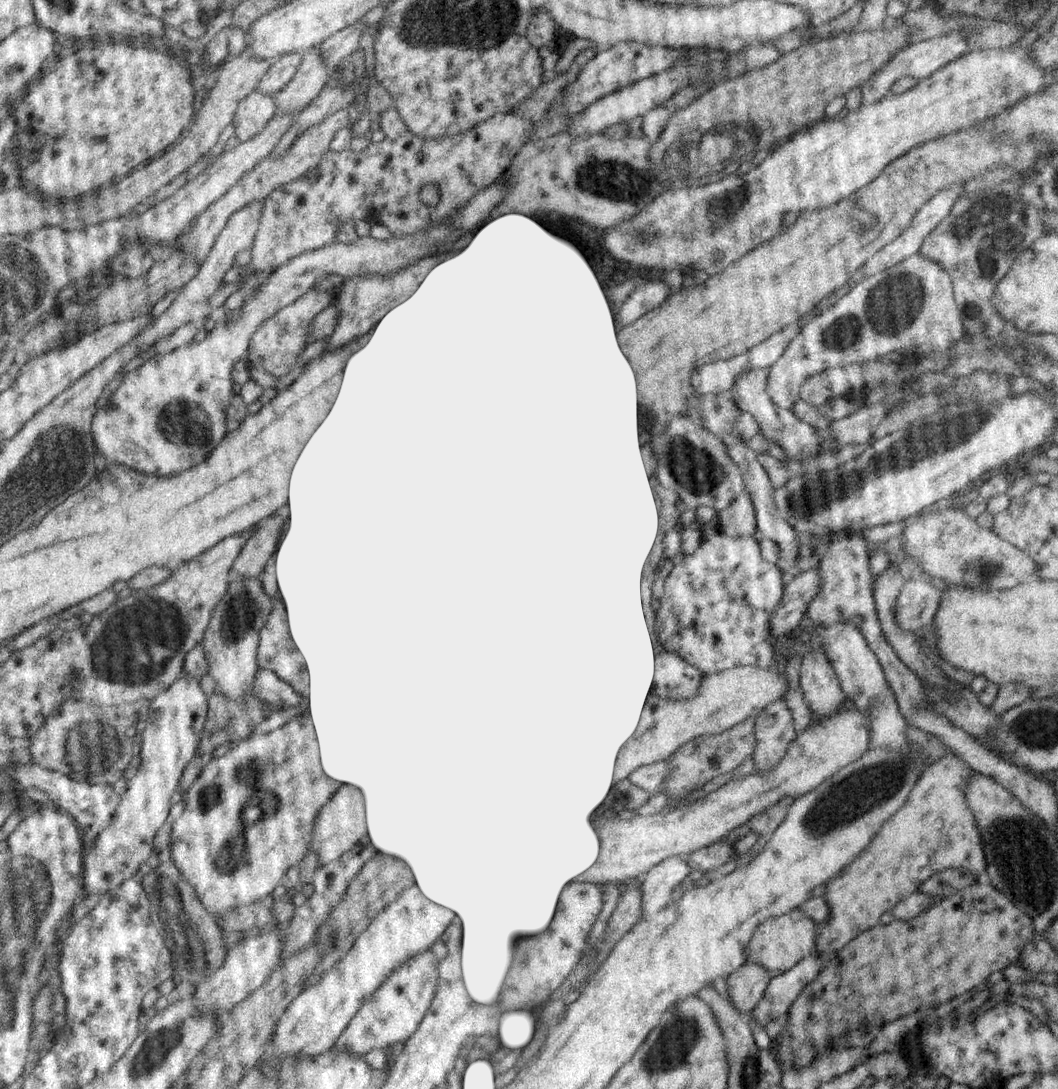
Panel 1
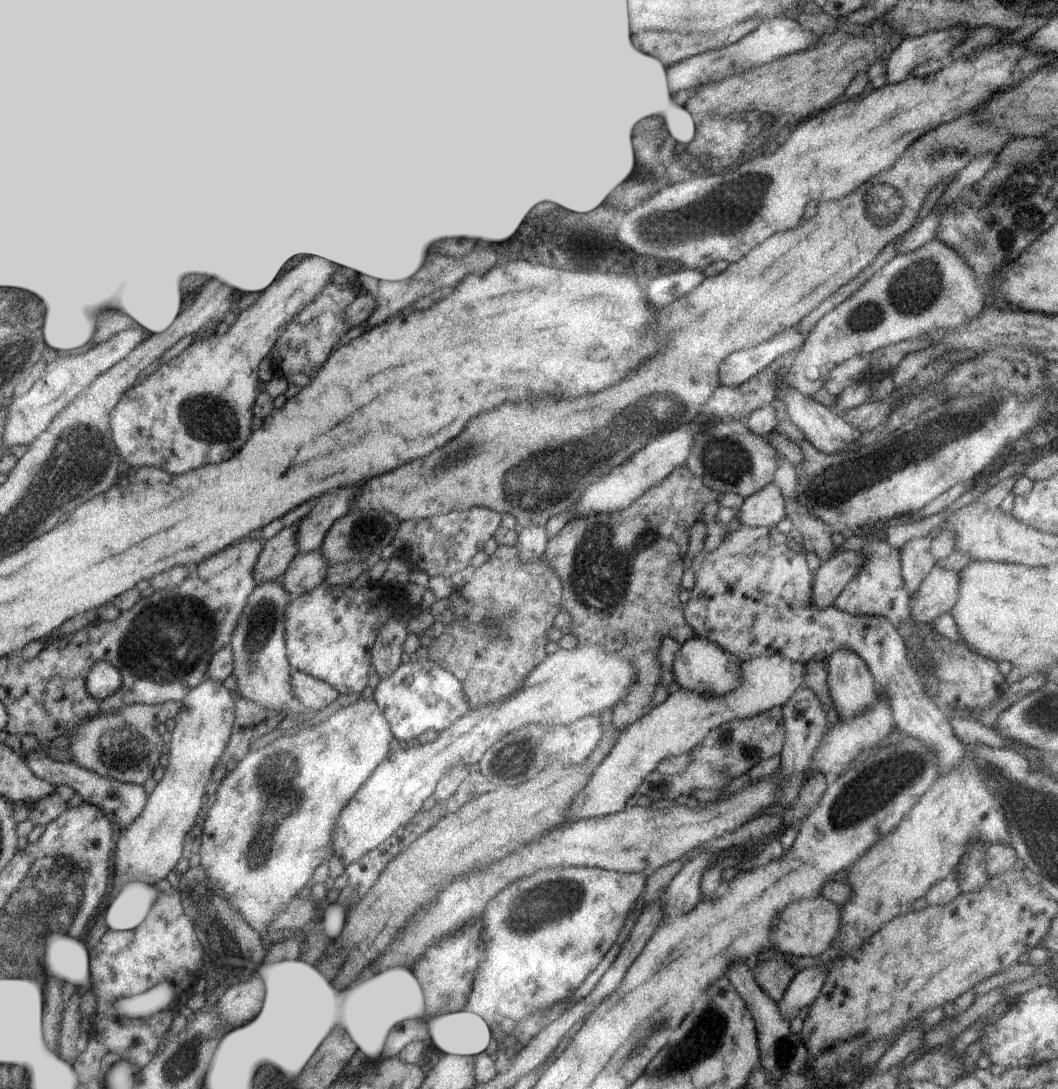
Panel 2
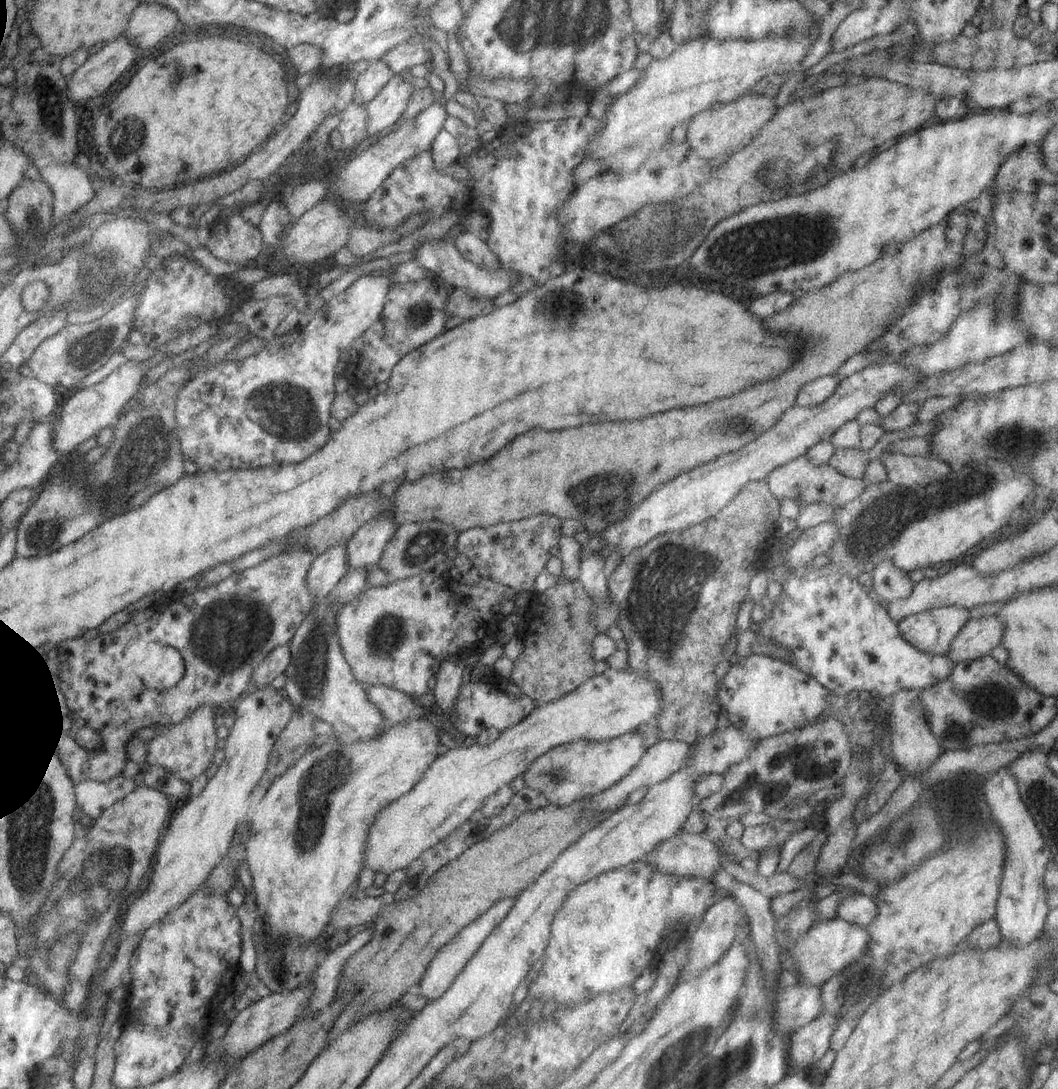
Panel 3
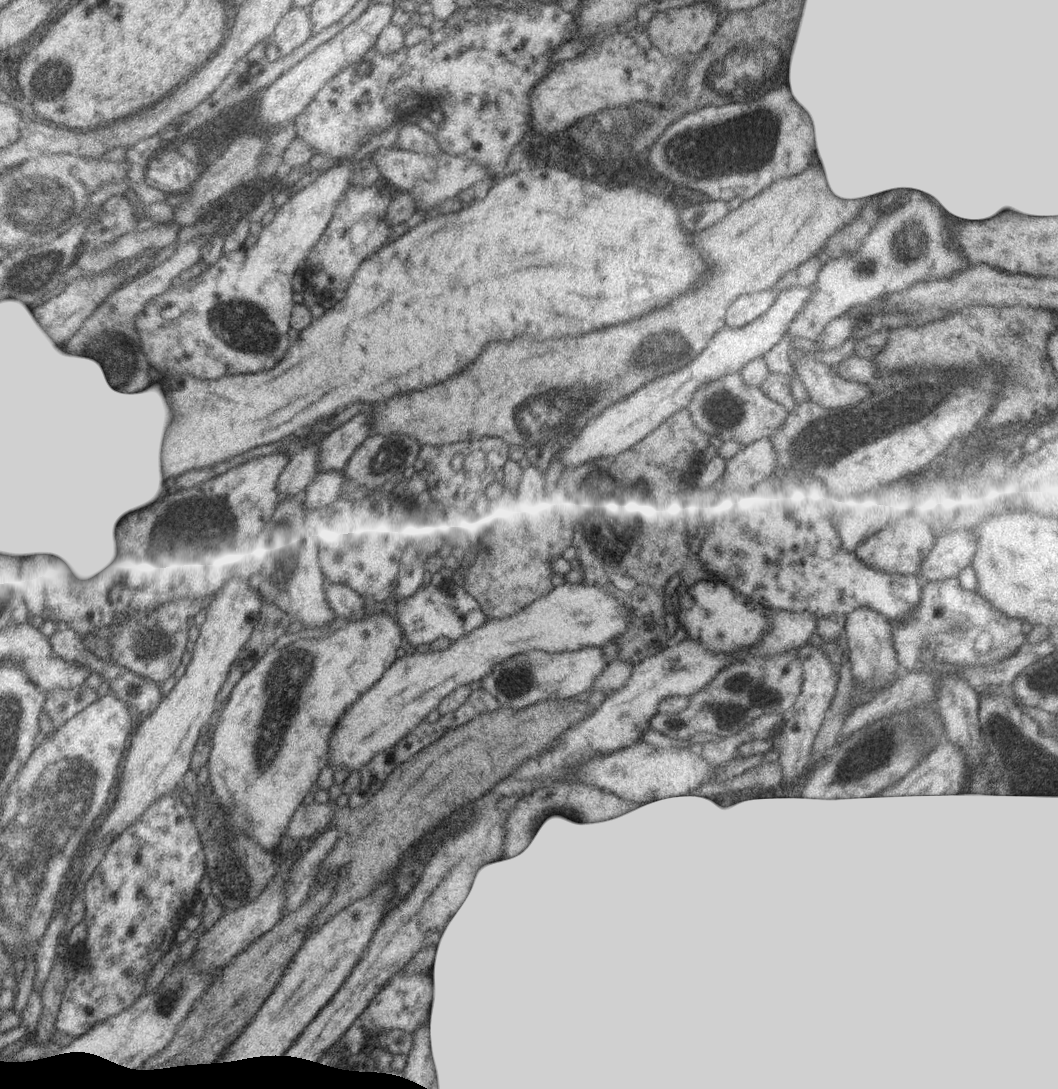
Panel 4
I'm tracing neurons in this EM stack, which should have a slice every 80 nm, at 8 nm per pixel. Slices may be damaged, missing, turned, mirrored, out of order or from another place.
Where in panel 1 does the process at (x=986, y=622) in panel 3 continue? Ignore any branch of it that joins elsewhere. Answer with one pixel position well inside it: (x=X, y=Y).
(x=919, y=602)

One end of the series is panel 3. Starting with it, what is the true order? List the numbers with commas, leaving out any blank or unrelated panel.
3, 4, 2, 1

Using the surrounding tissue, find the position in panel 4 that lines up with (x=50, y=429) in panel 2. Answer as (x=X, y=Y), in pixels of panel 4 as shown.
(x=82, y=331)

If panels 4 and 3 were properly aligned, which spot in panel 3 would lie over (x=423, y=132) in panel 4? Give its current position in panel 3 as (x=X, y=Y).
(x=475, y=237)

